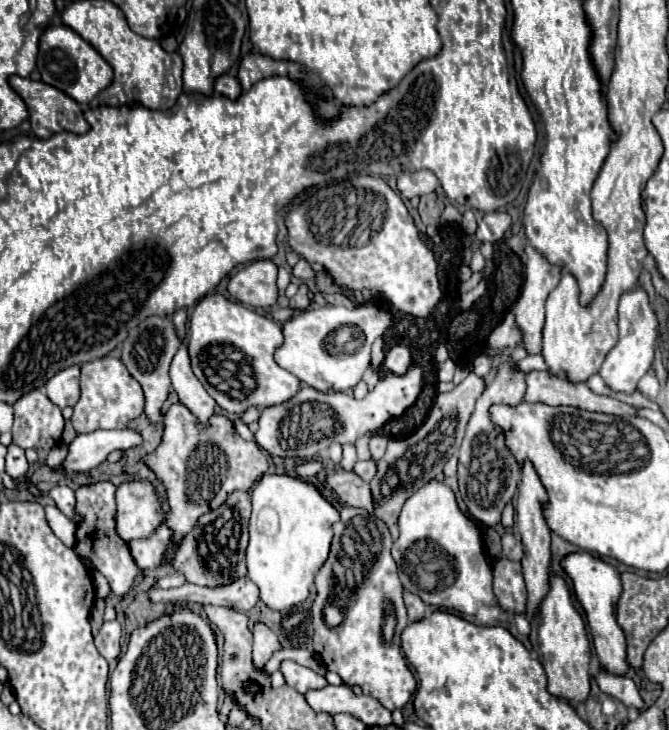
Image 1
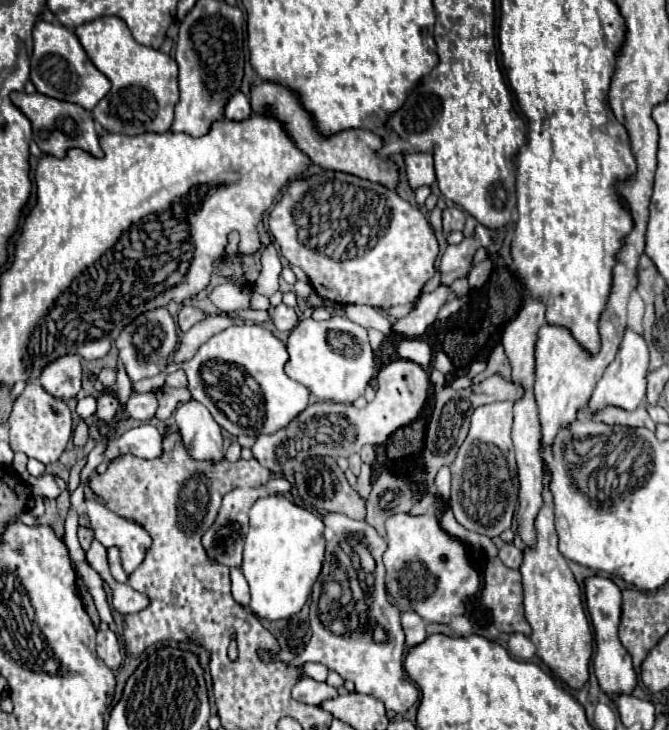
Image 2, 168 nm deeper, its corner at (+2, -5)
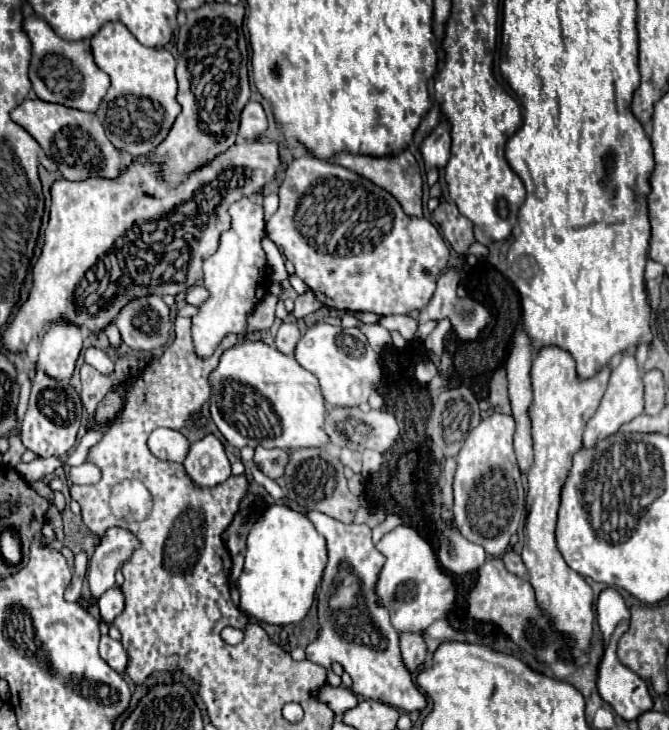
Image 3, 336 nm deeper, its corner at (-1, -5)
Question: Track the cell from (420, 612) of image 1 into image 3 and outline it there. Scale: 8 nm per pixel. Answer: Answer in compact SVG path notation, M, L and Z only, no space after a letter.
M403 633L401 635L401 657L409 673L417 673L427 655L427 647L421 633Z

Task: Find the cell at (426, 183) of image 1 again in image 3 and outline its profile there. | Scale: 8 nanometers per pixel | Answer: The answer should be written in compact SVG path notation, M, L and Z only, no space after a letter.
M443 119L433 133L421 143L421 155L425 159L425 169L439 167L443 169L451 155L451 123Z

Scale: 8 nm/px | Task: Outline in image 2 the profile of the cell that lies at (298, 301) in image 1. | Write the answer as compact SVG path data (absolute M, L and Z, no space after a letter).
M280 303L274 309L274 313L272 313L272 321L274 321L276 329L280 329L280 331L292 331L294 325L298 323L298 315L296 315L296 311L292 307Z

